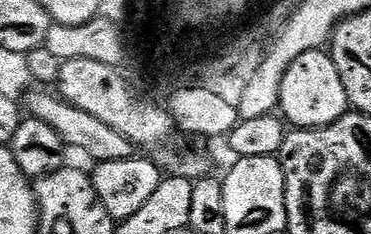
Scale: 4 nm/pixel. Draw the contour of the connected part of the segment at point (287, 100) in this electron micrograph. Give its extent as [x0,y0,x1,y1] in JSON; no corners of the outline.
[280,50,350,129]

